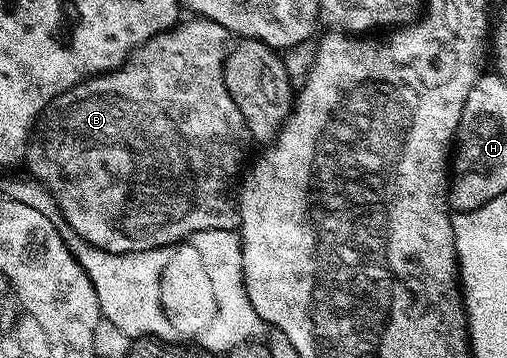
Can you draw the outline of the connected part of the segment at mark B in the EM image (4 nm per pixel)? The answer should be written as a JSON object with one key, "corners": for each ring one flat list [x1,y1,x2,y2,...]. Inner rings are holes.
{"corners":[[190,17,186,20,178,21,177,25,171,29,163,31,162,34,151,36,151,40,147,40,142,46,136,46,125,60,125,65,118,66,115,70,109,70,106,74,95,74,91,78,80,82,78,86,73,86,67,92,63,92,55,100,49,102,49,107,41,114,34,126,32,134,29,136,29,147,25,149,25,162,29,166,28,173,32,177,38,178,42,184,51,192,51,196,56,200,57,207,61,210,65,222,70,228,79,235,83,240,87,240,95,248,106,250,107,252,115,252,116,254,130,254,131,252,143,252,144,250,154,250,160,246,172,246,178,242,192,239,198,234,207,232,208,230,237,230,241,224,241,208,239,205,239,187,243,181,243,171,245,166,245,142,250,141,249,129,243,120,243,112,239,112,239,108,235,108,235,100,231,100,231,92,227,92,227,84,223,80,223,72,225,71,225,55,227,53,227,42,225,46,225,38,227,39,227,31,219,24,215,24,210,18]]}

